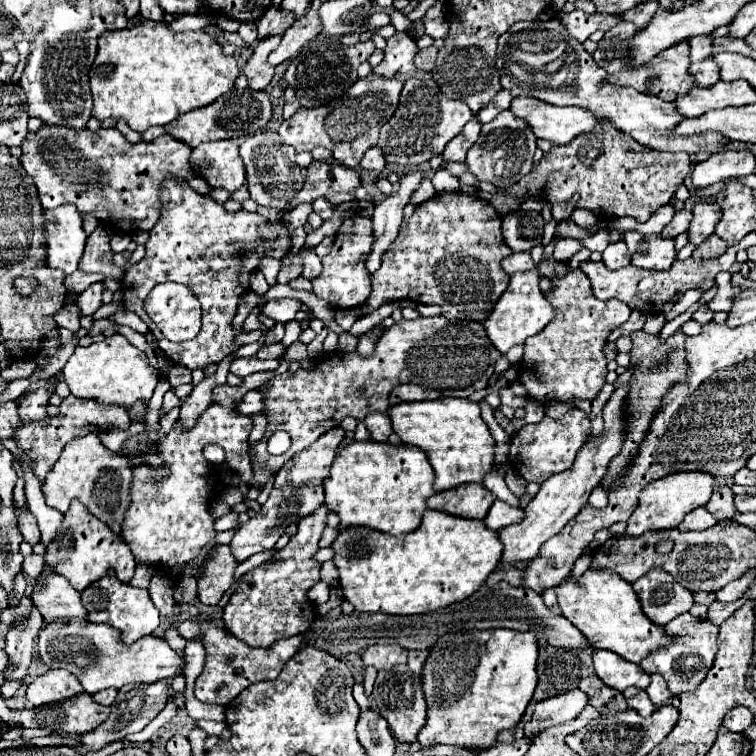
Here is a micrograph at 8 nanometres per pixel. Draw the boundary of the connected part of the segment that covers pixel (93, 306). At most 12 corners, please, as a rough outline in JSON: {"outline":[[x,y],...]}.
{"outline":[[103,282],[91,284],[77,300],[81,316],[103,304]]}

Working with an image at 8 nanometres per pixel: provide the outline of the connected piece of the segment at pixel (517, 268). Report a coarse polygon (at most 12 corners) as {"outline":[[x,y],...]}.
{"outline":[[515,252],[503,260],[507,274],[533,268],[531,252]]}

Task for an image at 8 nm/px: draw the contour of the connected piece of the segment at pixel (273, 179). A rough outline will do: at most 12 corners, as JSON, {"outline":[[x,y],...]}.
{"outline":[[265,130],[239,146],[249,194],[283,210],[301,190],[297,152]]}

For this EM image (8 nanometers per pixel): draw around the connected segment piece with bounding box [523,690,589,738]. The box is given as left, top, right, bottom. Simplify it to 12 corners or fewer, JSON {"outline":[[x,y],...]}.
{"outline":[[569,690],[537,702],[525,736],[575,720],[589,698]]}

